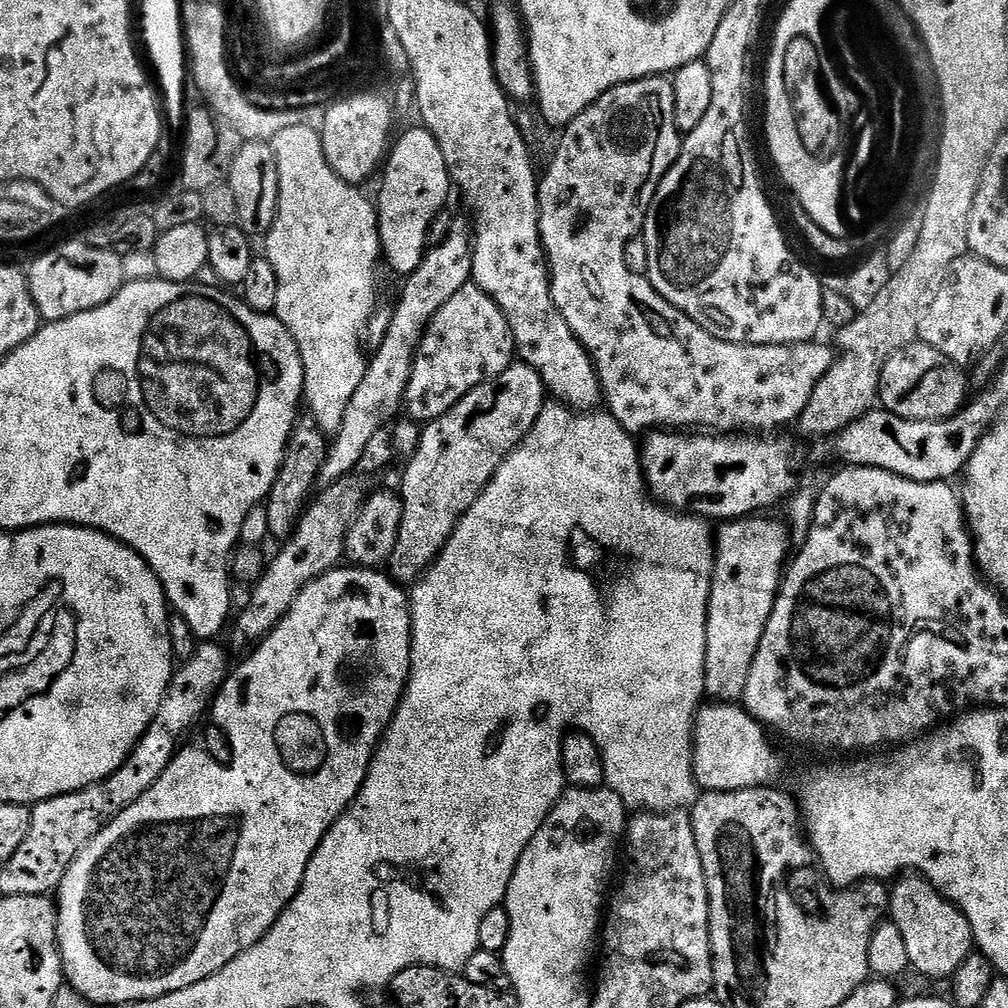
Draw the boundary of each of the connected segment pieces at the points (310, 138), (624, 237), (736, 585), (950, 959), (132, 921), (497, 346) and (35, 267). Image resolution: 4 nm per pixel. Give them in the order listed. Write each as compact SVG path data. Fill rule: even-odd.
M311 123L302 126L289 126L282 130L270 141L276 161L278 162L278 182L280 183L280 201L276 217L272 223L272 228L266 233L263 241L266 251L266 258L270 266L274 266L274 274L278 274L278 306L274 315L284 323L286 330L294 338L294 342L300 351L302 358L302 368L304 370L304 399L303 403L310 411L311 419L316 421L318 427L326 434L335 434L342 426L342 417L346 415L346 406L350 406L350 398L354 398L354 393L358 391L358 385L362 383L362 378L368 369L369 357L364 356L364 344L360 339L364 336L364 331L368 328L368 323L372 320L372 315L376 312L376 259L379 261L382 256L380 246L380 218L378 208L360 193L361 189L355 184L348 184L326 162L326 154L322 150L322 138L319 131Z
M663 75L646 76L642 80L631 80L629 84L620 84L617 88L612 88L606 94L602 94L602 98L595 100L585 112L578 114L578 118L574 118L572 123L563 129L562 135L564 135L564 137L561 138L560 145L556 148L556 157L553 158L552 165L548 168L548 173L546 173L545 176L543 173L538 180L538 187L540 189L540 237L544 243L544 254L548 258L548 274L552 277L552 297L554 298L554 306L558 306L558 314L562 314L562 318L566 318L566 326L570 326L570 330L574 330L578 342L582 342L582 346L590 354L590 358L594 362L596 373L600 379L602 400L606 405L607 411L623 426L623 428L633 434L647 434L653 430L711 430L716 434L772 434L775 433L772 432L775 428L784 428L787 424L795 425L810 402L810 394L814 394L814 390L818 386L820 379L828 375L828 371L834 366L834 352L831 347L828 349L826 345L820 344L821 342L779 344L778 346L750 346L749 344L722 342L722 338L714 338L714 334L702 330L702 326L698 326L698 322L694 322L689 316L682 314L682 310L678 310L666 298L662 298L662 294L658 294L658 290L654 290L654 286L649 282L647 276L634 274L634 270L630 270L630 266L626 266L626 246L634 237L641 235L644 227L644 219L648 216L654 194L658 190L658 186L662 182L664 175L672 169L672 163L680 157L682 134L678 130L678 126L674 120L674 90L672 89L671 79L665 78Z
M741 518L721 523L720 532L718 528L714 536L716 561L706 618L704 690L716 702L743 701L746 682L750 682L750 666L754 654L758 654L766 622L770 622L789 559L790 536L785 525L781 521L780 525L776 520L760 519L764 518Z
M919 874L901 875L891 885L888 893L888 916L891 924L898 926L898 931L906 941L906 955L910 957L909 969L928 980L947 981L974 951L968 919Z
M337 566L324 576L310 582L298 594L290 610L230 675L216 694L210 716L216 719L232 747L232 764L219 764L200 748L181 747L175 758L166 766L162 778L146 790L126 810L119 812L70 862L66 878L58 889L56 906L56 940L60 944L60 957L67 987L73 988L93 1006L100 1004L128 1004L134 1006L143 1000L162 998L186 986L194 986L210 978L238 954L250 950L274 926L286 906L298 894L310 858L318 850L322 838L334 822L351 806L360 793L366 774L370 770L372 755L388 723L394 718L396 707L404 696L408 675L412 673L412 606L410 596L387 571L359 566Z
M469 282L434 314L434 318L424 331L424 337L420 348L416 352L416 361L412 367L412 377L408 383L408 389L404 395L406 412L411 419L417 422L437 420L442 414L446 414L455 406L470 390L487 380L498 378L517 359L514 334L510 330L510 322L506 322L506 314L498 310L494 298L486 294L475 282Z
M86 242L80 244L60 244L57 248L49 250L45 256L40 256L32 264L32 269L27 269L26 275L30 294L40 311L41 321L51 322L53 320L65 320L74 314L82 314L110 302L114 294L124 287L126 277L124 277L125 261L116 252L110 250L98 250Z

